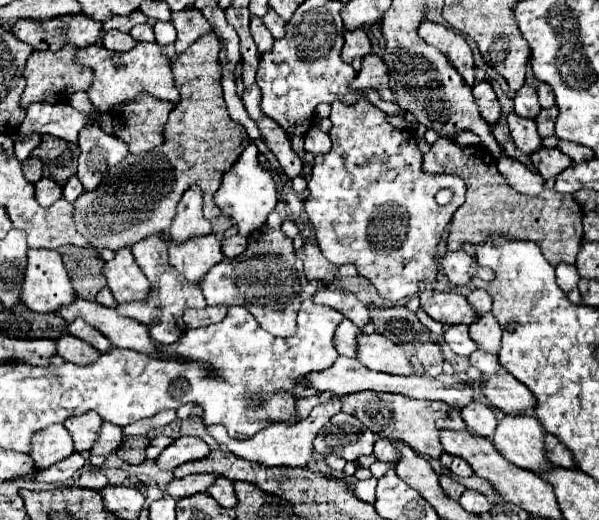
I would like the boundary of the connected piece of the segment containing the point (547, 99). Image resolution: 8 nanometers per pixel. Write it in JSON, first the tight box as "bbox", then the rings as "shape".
{"bbox":[537,84,555,108],"shape":[[[541,84],[537,90],[539,90],[541,108],[551,108],[551,106],[555,106],[555,96],[553,96],[553,90],[551,90],[549,84]]]}

